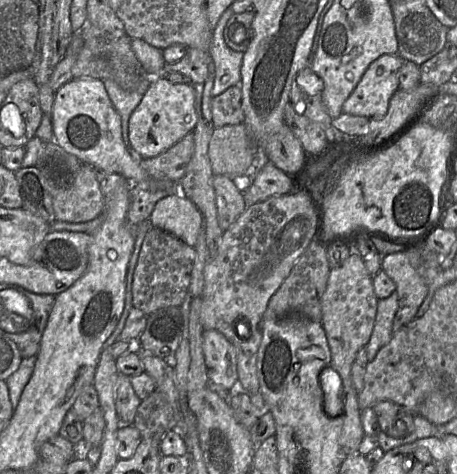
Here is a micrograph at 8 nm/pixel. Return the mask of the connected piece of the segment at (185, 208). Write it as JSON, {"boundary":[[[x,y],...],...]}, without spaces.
{"boundary":[[[181,192],[159,200],[149,220],[152,227],[171,233],[191,247],[195,247],[198,235],[204,227],[201,212]]]}

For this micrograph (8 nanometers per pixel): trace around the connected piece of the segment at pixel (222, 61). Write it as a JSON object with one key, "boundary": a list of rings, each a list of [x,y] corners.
{"boundary":[[[227,8],[213,28],[209,52],[214,61],[215,81],[212,97],[241,82],[241,67],[244,53],[232,50],[225,42],[224,29],[234,12]]]}

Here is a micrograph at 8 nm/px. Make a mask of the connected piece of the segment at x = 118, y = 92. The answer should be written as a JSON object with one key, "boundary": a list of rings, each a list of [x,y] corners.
{"boundary":[[[144,69],[146,75],[143,76],[142,81],[136,89],[133,91],[123,90],[115,81],[104,80],[106,85],[106,90],[111,99],[115,109],[121,116],[121,132],[123,141],[125,140],[127,144],[131,144],[129,139],[129,119],[134,109],[141,102],[145,93],[149,89],[153,77]]]}

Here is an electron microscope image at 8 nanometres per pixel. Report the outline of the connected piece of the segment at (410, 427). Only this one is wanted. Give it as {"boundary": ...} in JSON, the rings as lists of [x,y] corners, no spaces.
{"boundary":[[[381,401],[373,406],[381,430],[388,436],[403,438],[414,430],[414,413],[392,401]]]}

